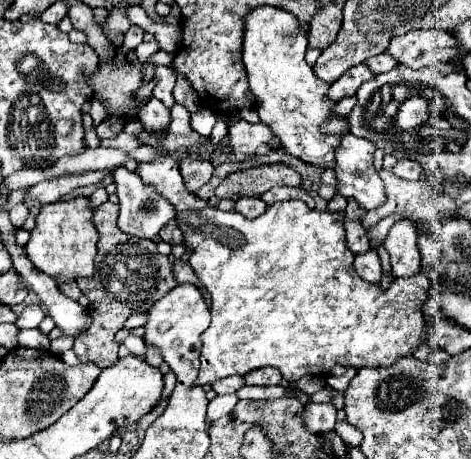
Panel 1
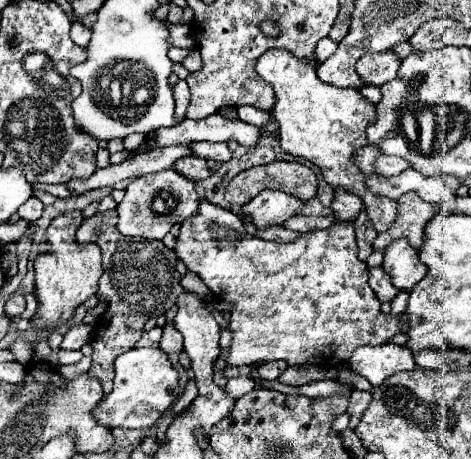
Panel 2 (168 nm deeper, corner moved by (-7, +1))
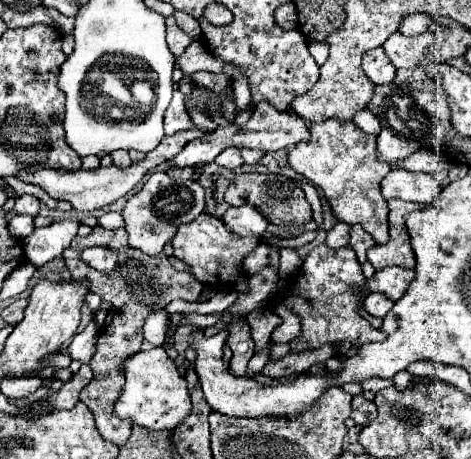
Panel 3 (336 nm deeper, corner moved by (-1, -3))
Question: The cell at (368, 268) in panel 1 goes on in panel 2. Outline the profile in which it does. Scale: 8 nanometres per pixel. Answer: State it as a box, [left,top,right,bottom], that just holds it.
[370,268,398,302]

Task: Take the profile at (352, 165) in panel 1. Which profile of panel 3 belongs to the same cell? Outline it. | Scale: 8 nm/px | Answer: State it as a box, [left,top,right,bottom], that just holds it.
[382,168,442,204]

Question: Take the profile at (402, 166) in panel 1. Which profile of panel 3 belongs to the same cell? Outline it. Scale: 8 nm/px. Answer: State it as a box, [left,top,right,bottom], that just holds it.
[288,118,390,244]

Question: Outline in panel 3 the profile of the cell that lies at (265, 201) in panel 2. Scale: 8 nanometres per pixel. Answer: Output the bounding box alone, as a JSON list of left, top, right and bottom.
[224,204,268,238]

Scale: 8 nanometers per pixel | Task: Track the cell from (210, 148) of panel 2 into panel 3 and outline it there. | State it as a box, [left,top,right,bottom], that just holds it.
[216,148,244,170]

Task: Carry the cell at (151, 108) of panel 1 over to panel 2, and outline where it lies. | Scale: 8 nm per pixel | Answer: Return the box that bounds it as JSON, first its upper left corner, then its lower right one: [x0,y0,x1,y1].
[174,200,408,366]

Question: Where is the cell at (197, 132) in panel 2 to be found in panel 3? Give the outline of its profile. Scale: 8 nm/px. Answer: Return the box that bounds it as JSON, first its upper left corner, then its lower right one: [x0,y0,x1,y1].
[20,126,208,212]

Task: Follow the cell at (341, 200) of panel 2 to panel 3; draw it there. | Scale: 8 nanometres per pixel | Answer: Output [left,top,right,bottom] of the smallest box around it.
[326,222,350,248]

